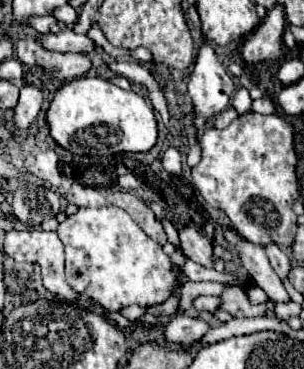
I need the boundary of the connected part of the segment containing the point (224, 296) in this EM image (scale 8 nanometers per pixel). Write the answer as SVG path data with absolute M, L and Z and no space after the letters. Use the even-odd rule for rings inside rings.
M226 286L220 294L220 310L230 312L234 318L250 318L250 316L264 316L266 310L272 310L272 304L250 304L244 288L240 286Z

